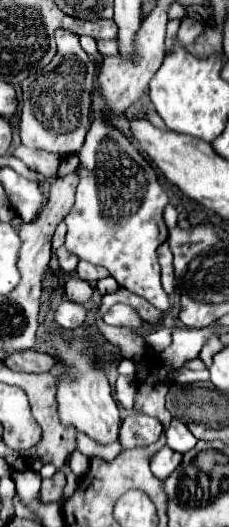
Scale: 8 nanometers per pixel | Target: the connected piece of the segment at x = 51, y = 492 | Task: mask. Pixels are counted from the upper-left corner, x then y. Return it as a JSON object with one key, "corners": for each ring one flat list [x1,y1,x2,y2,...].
{"corners":[[58,470,54,474,54,478,48,478,48,480,42,480,42,490,40,490,40,498,44,502,54,502,54,500,60,500,62,498,62,490,66,486,66,476,62,470]]}

